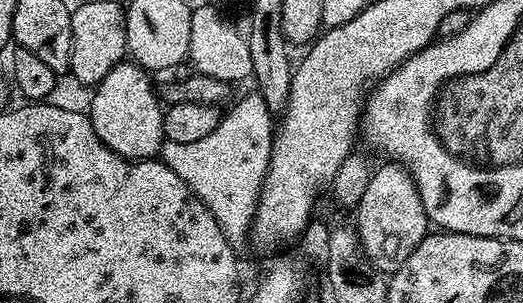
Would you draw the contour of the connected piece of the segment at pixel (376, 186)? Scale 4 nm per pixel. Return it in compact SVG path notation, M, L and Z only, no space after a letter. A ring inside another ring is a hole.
M389 160L384 164L386 166L378 165L371 180L367 180L367 192L363 192L363 200L355 207L355 229L369 261L389 276L399 269L407 256L411 256L411 252L415 252L425 235L430 233L431 223L412 174L396 161Z

